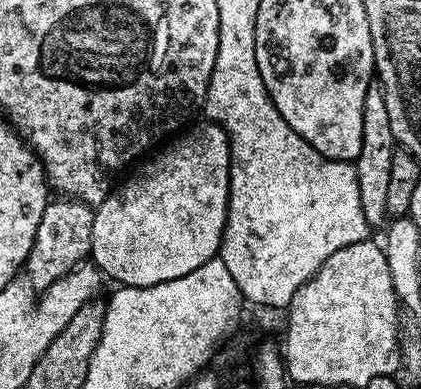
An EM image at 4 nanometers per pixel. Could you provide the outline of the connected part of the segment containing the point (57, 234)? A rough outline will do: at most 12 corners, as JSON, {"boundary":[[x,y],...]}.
{"boundary":[[48,201],[25,267],[32,291],[48,290],[88,261],[92,207]]}

